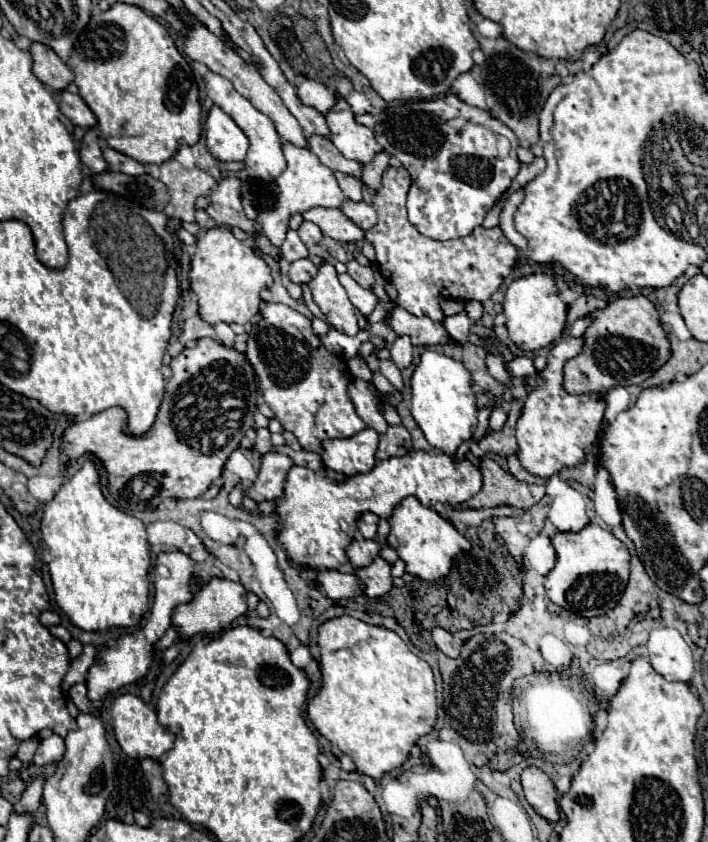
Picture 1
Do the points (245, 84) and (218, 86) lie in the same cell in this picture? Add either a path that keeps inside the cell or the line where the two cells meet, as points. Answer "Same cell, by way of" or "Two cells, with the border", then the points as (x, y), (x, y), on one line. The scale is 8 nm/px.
Two cells, with the border (207, 71), (229, 79), (238, 94), (246, 97), (255, 109), (271, 118), (277, 133), (279, 133), (282, 142), (284, 142)

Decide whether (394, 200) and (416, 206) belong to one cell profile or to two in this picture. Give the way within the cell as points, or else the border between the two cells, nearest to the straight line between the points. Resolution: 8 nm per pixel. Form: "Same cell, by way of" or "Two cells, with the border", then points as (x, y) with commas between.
Two cells, with the border (402, 166), (410, 173), (413, 184), (407, 193), (407, 219), (421, 235), (436, 241)

